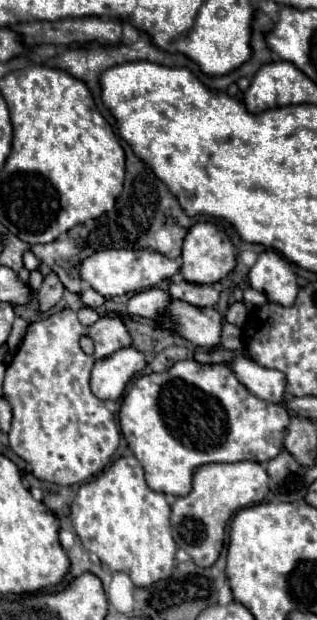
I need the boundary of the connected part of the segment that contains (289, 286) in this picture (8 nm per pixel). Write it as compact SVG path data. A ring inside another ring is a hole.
M272 249L258 255L256 263L248 271L248 279L250 287L264 293L268 301L280 303L282 307L290 307L296 299L296 273L292 271L290 261Z

